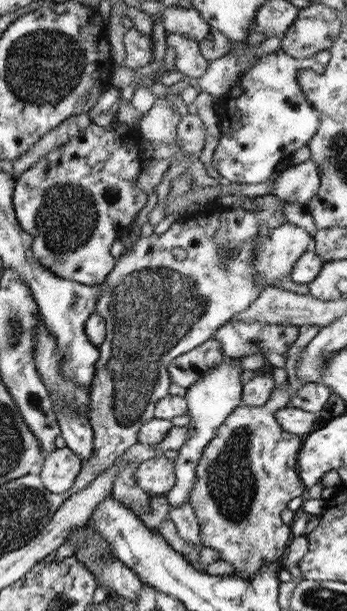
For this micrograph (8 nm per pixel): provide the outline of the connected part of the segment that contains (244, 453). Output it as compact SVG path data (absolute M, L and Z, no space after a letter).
M278 382L278 386L282 388L282 394L278 394L278 392L274 392L272 396L269 396L269 399L265 402L264 406L246 406L239 405L234 408L226 418L224 418L224 422L216 428L216 434L214 434L214 438L204 446L204 450L202 450L202 458L198 460L198 464L196 464L196 470L194 470L194 484L192 484L192 488L190 488L190 496L189 496L189 506L192 508L195 520L197 521L200 539L202 545L204 547L210 547L212 550L215 550L220 555L219 559L226 562L232 569L233 573L236 577L242 578L244 581L250 581L263 567L274 563L275 560L281 560L285 557L285 551L287 550L289 541L292 538L291 530L289 525L284 525L281 522L280 514L283 510L286 510L286 504L295 496L304 497L308 493L308 489L304 486L303 482L300 480L297 473L297 454L301 445L302 437L301 435L296 435L289 433L288 431L282 430L282 427L278 425L276 419L274 418L274 411L279 408L286 407L288 404L288 400L290 398L290 392L286 392L286 382Z

